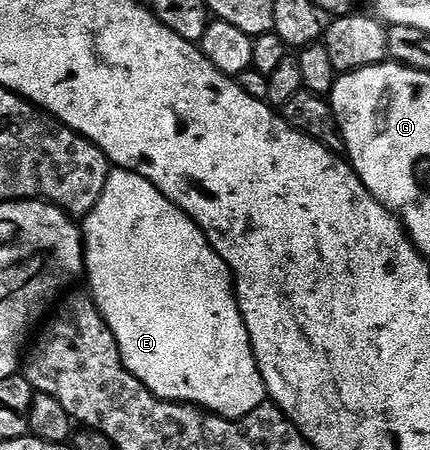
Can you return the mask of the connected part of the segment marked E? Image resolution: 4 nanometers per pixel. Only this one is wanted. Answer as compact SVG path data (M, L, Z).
M126 170L112 171L111 177L105 182L105 190L93 206L81 224L83 234L83 263L85 265L85 280L91 283L90 295L95 298L95 305L99 307L99 313L105 318L109 330L117 338L119 353L123 359L123 365L153 393L158 400L175 400L178 404L193 404L204 412L213 412L216 416L224 416L226 420L240 420L245 414L257 410L268 399L267 387L261 378L261 370L255 361L251 339L247 333L247 327L243 321L243 315L239 313L239 303L235 297L235 285L231 278L231 271L227 263L220 258L217 250L213 250L211 243L205 238L205 234L153 182L138 176L136 172Z

